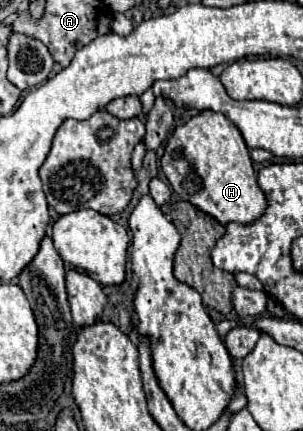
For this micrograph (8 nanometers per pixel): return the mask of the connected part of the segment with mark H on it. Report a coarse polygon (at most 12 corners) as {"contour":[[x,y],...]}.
{"contour":[[223,114],[179,126],[161,168],[223,226],[269,206],[247,144]]}

